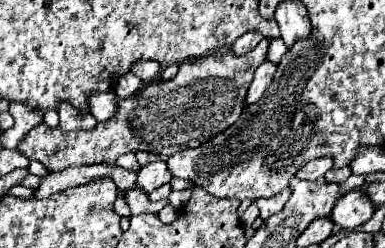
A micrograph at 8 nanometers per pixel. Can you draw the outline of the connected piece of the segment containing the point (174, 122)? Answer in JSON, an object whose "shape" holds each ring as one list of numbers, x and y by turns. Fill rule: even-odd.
{"shape":[[261,39,261,43,243,57,221,51,203,59,185,61,179,65,175,79,153,81,127,99,117,97,119,113,105,123,97,123,93,131,77,129,61,133,59,129,51,131,41,123,29,131,17,149,29,159,41,161,49,171,63,171,73,165,115,163,123,153,149,151,169,157,187,147,199,147,239,119,245,107,247,87,255,69,267,59,267,51,269,39]]}

